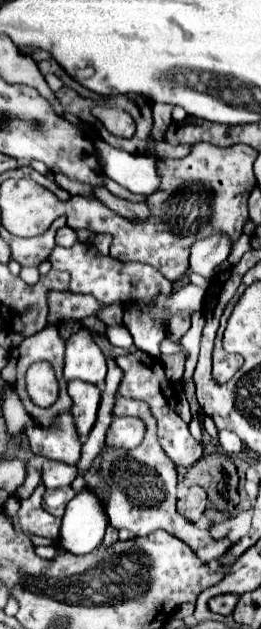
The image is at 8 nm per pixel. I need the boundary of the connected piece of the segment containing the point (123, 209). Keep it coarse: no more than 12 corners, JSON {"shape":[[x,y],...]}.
{"shape":[[106,187],[94,195],[114,213],[126,219],[148,217],[146,203],[132,203],[112,195]]}

